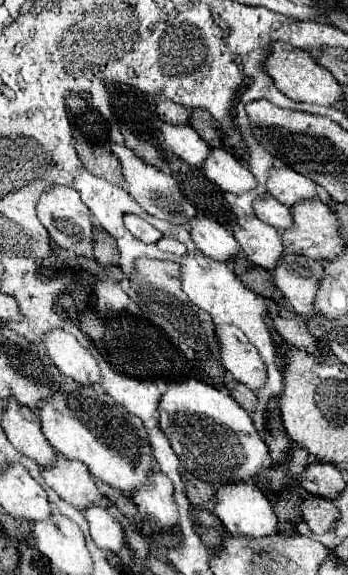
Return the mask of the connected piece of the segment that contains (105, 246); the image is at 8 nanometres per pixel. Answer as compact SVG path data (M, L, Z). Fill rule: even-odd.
M100 225L94 227L94 257L102 263L102 265L118 265L118 247L114 243L114 237L106 235L106 231L102 231Z

